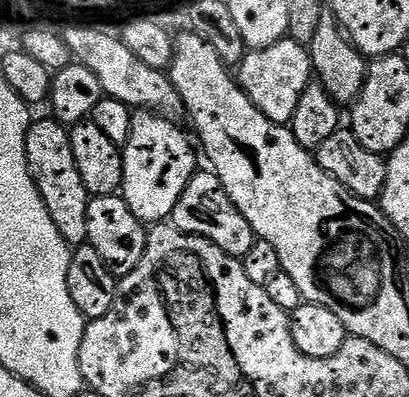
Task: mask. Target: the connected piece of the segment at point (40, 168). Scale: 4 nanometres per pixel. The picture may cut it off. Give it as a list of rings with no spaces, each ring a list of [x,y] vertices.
[[[47,116],[41,122],[33,121],[26,136],[26,156],[28,171],[36,182],[38,192],[50,212],[50,220],[69,247],[83,246],[88,241],[86,232],[86,212],[90,195],[82,176],[78,176],[78,164],[74,164],[74,152],[70,148],[70,130],[55,117]]]

